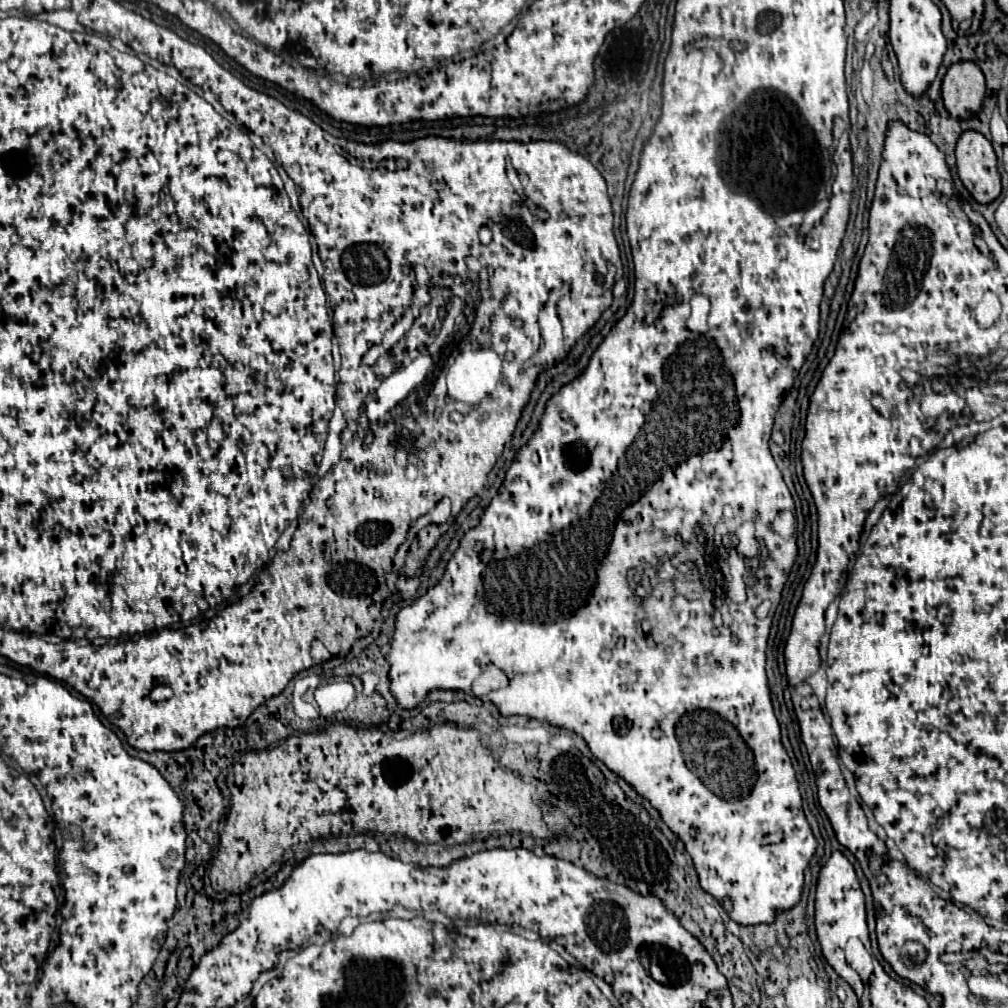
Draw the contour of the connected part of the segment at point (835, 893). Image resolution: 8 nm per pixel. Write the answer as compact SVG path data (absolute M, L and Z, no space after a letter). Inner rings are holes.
M833 852L831 858L827 860L827 864L819 872L817 896L815 896L815 928L817 928L817 938L819 938L819 944L823 948L827 962L861 996L863 982L861 982L859 974L847 964L843 948L849 938L859 938L867 948L871 946L867 920L865 920L865 896L859 888L859 880L855 876L853 864L841 852Z

